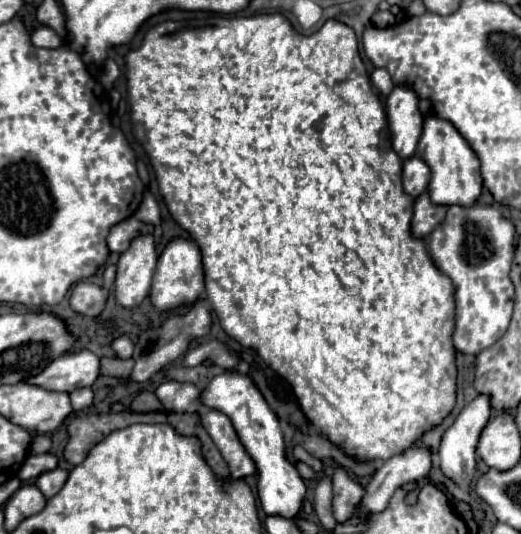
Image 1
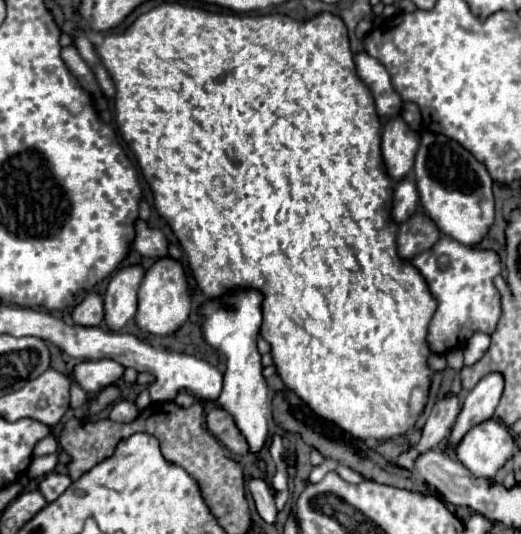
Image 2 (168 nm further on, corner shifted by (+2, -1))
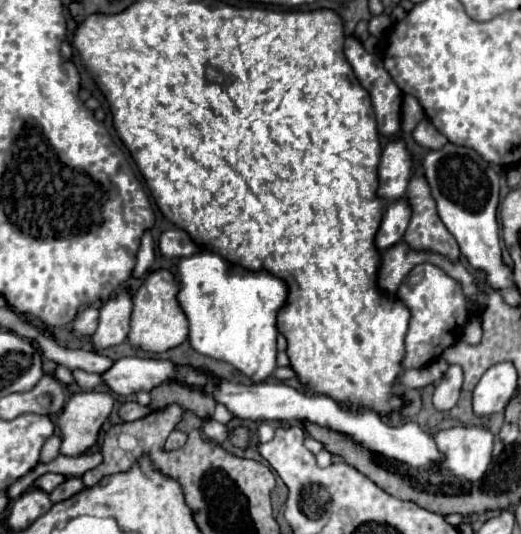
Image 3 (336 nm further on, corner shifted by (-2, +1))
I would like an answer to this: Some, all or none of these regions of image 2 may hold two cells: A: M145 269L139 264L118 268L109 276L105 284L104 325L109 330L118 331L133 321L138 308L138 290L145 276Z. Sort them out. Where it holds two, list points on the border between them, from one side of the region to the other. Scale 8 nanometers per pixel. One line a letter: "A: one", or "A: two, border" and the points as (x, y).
A: one

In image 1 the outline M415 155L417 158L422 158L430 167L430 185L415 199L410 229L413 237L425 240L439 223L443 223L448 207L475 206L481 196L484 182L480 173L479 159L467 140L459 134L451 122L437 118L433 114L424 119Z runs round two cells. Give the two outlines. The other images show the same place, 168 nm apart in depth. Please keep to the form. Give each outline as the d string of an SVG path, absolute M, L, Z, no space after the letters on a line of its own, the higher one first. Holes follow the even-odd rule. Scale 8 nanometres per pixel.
M433 114L426 117L415 155L430 167L430 185L427 186L426 192L433 204L471 207L478 203L484 188L479 159L451 122Z
M426 191L415 199L413 217L411 218L411 235L420 240L425 240L431 231L443 223L448 206L433 204Z

